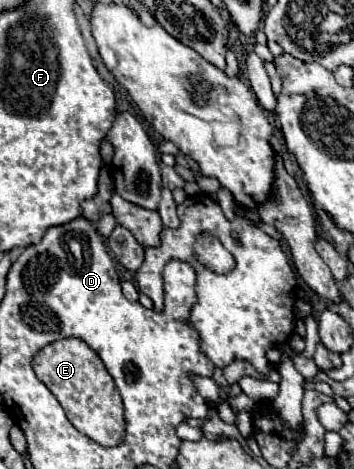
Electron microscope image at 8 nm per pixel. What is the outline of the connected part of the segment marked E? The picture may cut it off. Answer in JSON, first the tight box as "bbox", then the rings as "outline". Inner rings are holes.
{"bbox":[32,337,125,447],"outline":[[[64,337],[42,347],[32,367],[36,377],[52,391],[60,401],[70,423],[86,437],[102,447],[116,447],[125,436],[124,408],[114,379],[106,371],[102,359],[82,339]]]}

